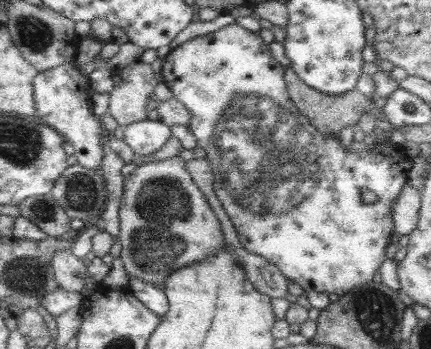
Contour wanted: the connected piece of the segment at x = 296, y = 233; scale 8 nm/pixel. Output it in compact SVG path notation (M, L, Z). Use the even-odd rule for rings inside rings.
M230 23L217 31L195 37L176 48L163 59L161 68L163 81L174 92L174 98L183 102L192 113L191 129L198 139L198 144L206 152L206 159L212 167L214 178L213 189L221 202L230 221L233 223L239 241L246 251L259 255L272 265L275 265L288 281L298 284L305 292L315 290L324 294L338 294L346 296L352 289L360 288L367 282L372 282L374 274L380 270L380 266L386 260L386 250L394 234L394 204L402 197L406 186L409 185L408 173L413 167L414 158L408 156L400 140L395 139L386 143L374 144L370 149L366 144L352 141L350 149L342 146L337 134L324 134L314 126L310 119L302 114L297 103L292 102L289 95L285 74L286 67L280 64L272 52L270 46L260 38L258 32L252 32L237 23ZM362 190L368 190L376 195L376 201L372 204L362 200Z

